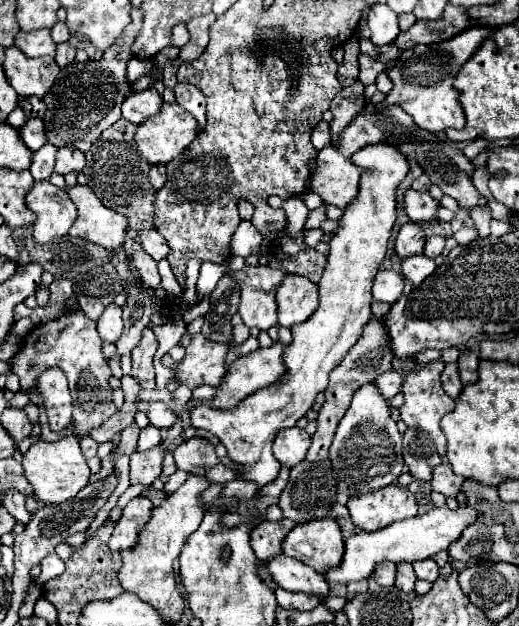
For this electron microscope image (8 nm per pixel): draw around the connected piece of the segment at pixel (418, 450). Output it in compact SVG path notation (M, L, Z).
M408 428L404 432L404 448L404 462L410 474L416 480L430 480L434 466L442 462L434 440L430 440L430 436L420 428Z

